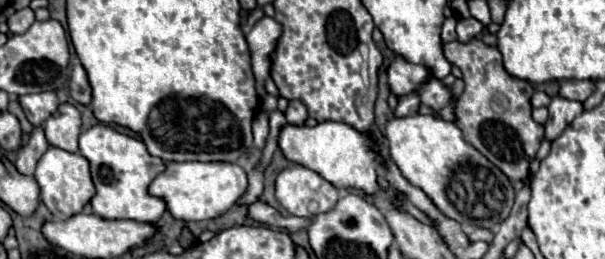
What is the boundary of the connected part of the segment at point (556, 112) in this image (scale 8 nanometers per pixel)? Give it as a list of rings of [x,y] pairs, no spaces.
[[[552,98],[552,102],[548,104],[548,112],[550,112],[550,118],[544,126],[546,128],[546,138],[556,140],[564,132],[564,128],[576,116],[580,116],[584,110],[582,110],[580,102],[572,102],[572,100],[564,100],[564,98]]]

